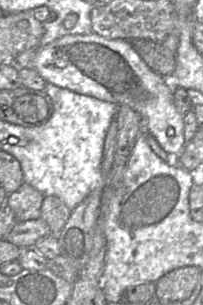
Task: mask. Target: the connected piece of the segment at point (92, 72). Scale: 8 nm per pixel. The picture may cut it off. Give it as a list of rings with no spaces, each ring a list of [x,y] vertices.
[[[96,33],[88,35],[66,35],[39,47],[33,59],[35,69],[46,83],[69,89],[78,94],[90,96],[116,105],[126,105],[136,111],[142,120],[142,129],[152,135],[159,145],[170,155],[178,156],[183,150],[183,115],[177,110],[173,98],[173,86],[169,79],[163,78],[150,69],[128,40],[108,39]]]

